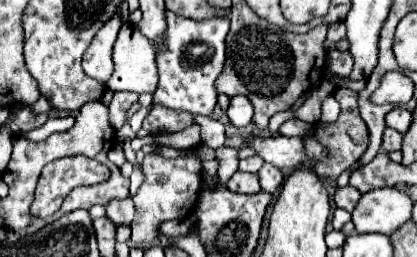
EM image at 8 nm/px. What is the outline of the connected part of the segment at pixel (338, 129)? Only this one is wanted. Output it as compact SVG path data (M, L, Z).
M338 88L334 92L334 98L340 102L340 116L336 122L332 124L324 124L318 122L314 124L314 132L318 136L318 142L332 148L332 156L322 164L322 168L316 168L316 172L320 176L330 176L330 178L338 178L352 162L356 162L368 148L368 128L364 124L364 120L360 118L360 110L358 110L358 94L352 92L350 88Z

